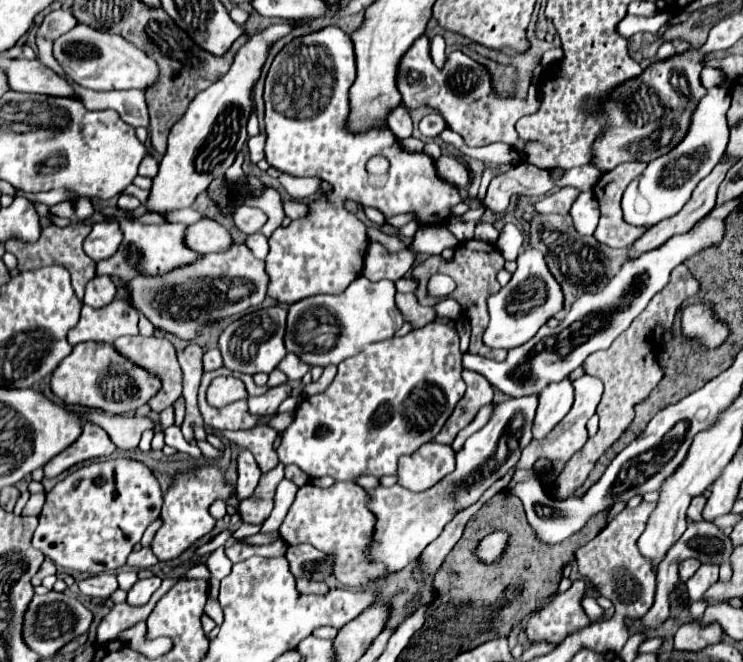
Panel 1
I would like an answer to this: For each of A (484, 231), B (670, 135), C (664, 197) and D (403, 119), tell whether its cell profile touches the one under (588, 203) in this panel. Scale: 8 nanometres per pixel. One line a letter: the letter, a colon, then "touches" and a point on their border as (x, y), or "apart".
A: apart
B: apart
C: apart
D: apart

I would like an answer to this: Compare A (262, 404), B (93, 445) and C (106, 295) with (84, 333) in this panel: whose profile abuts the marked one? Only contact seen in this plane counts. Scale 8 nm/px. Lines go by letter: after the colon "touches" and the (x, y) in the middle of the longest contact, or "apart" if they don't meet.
A: apart
B: apart
C: touches (98, 307)

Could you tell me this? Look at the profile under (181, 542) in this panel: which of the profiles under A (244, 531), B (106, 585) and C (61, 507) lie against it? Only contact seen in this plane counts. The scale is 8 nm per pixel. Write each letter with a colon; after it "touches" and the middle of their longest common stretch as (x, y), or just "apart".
A: apart
B: apart
C: touches (162, 505)

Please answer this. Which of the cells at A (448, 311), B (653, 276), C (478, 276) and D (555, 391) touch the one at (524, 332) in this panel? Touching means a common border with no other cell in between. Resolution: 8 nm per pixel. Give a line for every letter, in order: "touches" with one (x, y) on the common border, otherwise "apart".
A: apart
B: touches (529, 339)
C: touches (487, 324)
D: apart

